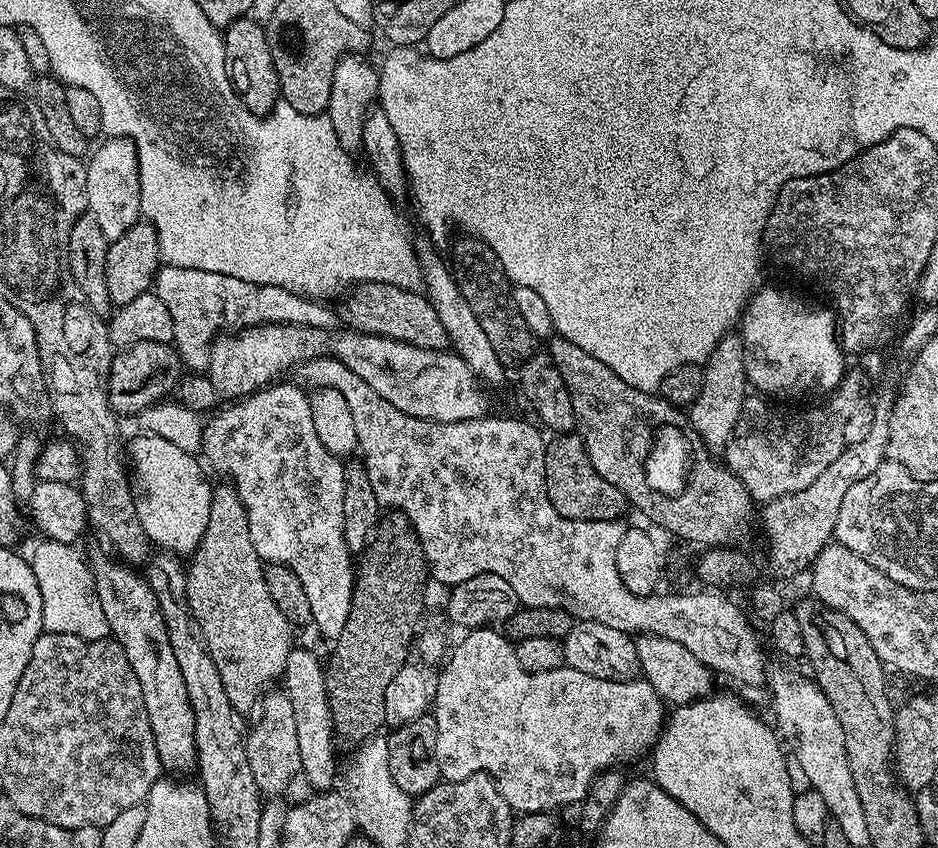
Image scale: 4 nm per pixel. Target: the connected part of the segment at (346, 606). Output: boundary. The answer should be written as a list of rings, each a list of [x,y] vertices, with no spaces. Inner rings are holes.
[[[273,382],[266,388],[237,399],[229,403],[228,408],[221,407],[215,413],[216,417],[212,421],[204,424],[204,442],[202,445],[202,456],[212,463],[212,468],[216,472],[221,472],[221,477],[227,478],[232,487],[236,489],[238,498],[242,500],[242,506],[246,510],[246,522],[250,526],[250,542],[254,542],[254,550],[258,550],[260,559],[269,564],[284,564],[294,574],[298,574],[303,588],[306,589],[306,598],[310,601],[310,614],[312,615],[312,624],[322,635],[328,638],[334,638],[342,634],[342,629],[346,627],[346,618],[350,618],[350,602],[352,601],[352,582],[354,579],[354,556],[349,552],[344,537],[344,527],[342,526],[342,490],[344,489],[344,464],[337,457],[322,446],[318,439],[318,434],[314,431],[314,418],[310,418],[310,402],[308,401],[309,393],[302,392],[292,384],[280,384]]]

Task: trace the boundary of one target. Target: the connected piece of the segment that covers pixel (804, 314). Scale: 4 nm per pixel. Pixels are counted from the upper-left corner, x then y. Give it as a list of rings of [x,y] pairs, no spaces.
[[[763,288],[753,292],[738,321],[749,385],[757,393],[780,402],[791,401],[791,396],[834,391],[846,371],[846,353],[840,346],[835,311],[807,304],[780,288]]]

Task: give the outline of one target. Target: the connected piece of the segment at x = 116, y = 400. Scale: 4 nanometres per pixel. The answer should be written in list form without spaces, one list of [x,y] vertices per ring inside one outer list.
[[[138,342],[117,351],[108,375],[108,402],[112,405],[112,411],[117,414],[139,414],[152,404],[161,403],[167,397],[164,395],[181,383],[180,368],[182,361],[172,344]]]

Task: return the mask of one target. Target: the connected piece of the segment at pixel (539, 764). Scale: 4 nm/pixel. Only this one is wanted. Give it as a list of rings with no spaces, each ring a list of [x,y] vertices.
[[[489,626],[487,628],[474,628],[463,633],[464,636],[460,640],[460,645],[456,649],[451,649],[450,655],[443,661],[442,667],[439,669],[440,677],[435,677],[434,680],[434,699],[430,705],[430,714],[438,722],[438,770],[440,771],[441,777],[445,781],[450,780],[461,780],[462,778],[470,778],[475,772],[487,772],[491,776],[492,780],[498,786],[498,790],[502,794],[502,798],[506,798],[506,802],[512,807],[513,813],[516,814],[527,814],[529,812],[552,812],[560,808],[563,804],[576,804],[579,805],[588,796],[588,791],[592,785],[592,781],[597,776],[602,775],[603,772],[615,769],[617,766],[624,766],[620,764],[628,764],[631,760],[636,760],[639,756],[647,757],[649,753],[655,749],[656,741],[660,739],[660,733],[663,732],[666,723],[666,712],[664,716],[664,708],[666,709],[665,701],[661,700],[660,695],[654,690],[654,686],[651,682],[643,678],[637,678],[634,680],[603,680],[602,678],[594,678],[590,674],[582,674],[582,670],[574,670],[570,667],[562,667],[558,670],[550,670],[549,672],[527,672],[522,670],[522,666],[518,666],[518,654],[516,653],[513,641],[509,639],[507,635],[501,634],[499,636],[496,633],[495,627]]]

